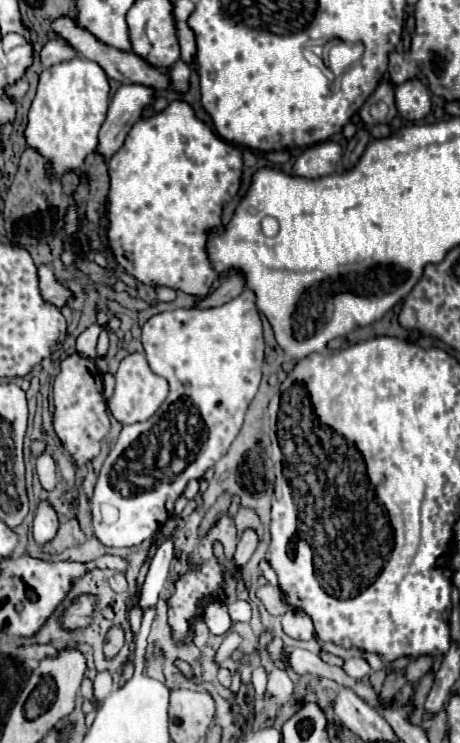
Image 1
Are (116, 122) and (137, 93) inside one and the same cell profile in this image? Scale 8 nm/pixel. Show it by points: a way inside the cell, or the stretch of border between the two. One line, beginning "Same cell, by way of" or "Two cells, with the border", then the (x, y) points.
Same cell, by way of (118, 103)

